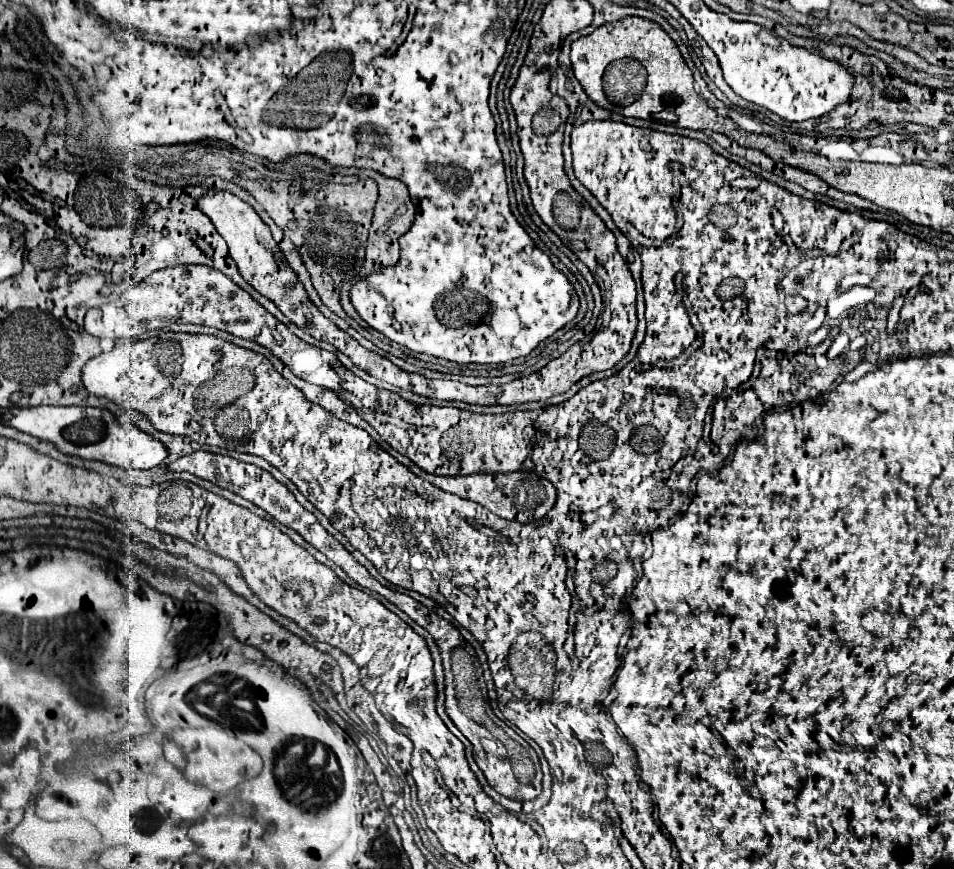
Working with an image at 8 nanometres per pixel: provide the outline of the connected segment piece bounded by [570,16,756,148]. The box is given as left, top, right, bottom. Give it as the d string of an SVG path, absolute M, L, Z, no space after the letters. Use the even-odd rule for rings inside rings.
M634 16L634 18L624 18L618 22L604 24L602 28L592 32L590 36L582 36L580 40L572 42L572 56L570 58L572 58L574 76L582 84L582 88L590 96L590 100L594 104L610 110L612 114L650 120L656 112L672 110L678 116L678 126L692 128L692 130L722 132L746 148L750 148L750 140L754 140L754 136L756 136L756 134L752 134L752 138L750 138L750 132L742 132L734 122L730 122L730 118L722 118L720 114L716 114L714 110L710 110L706 106L706 100L700 94L696 94L692 88L694 86L692 70L684 62L678 46L656 22Z

